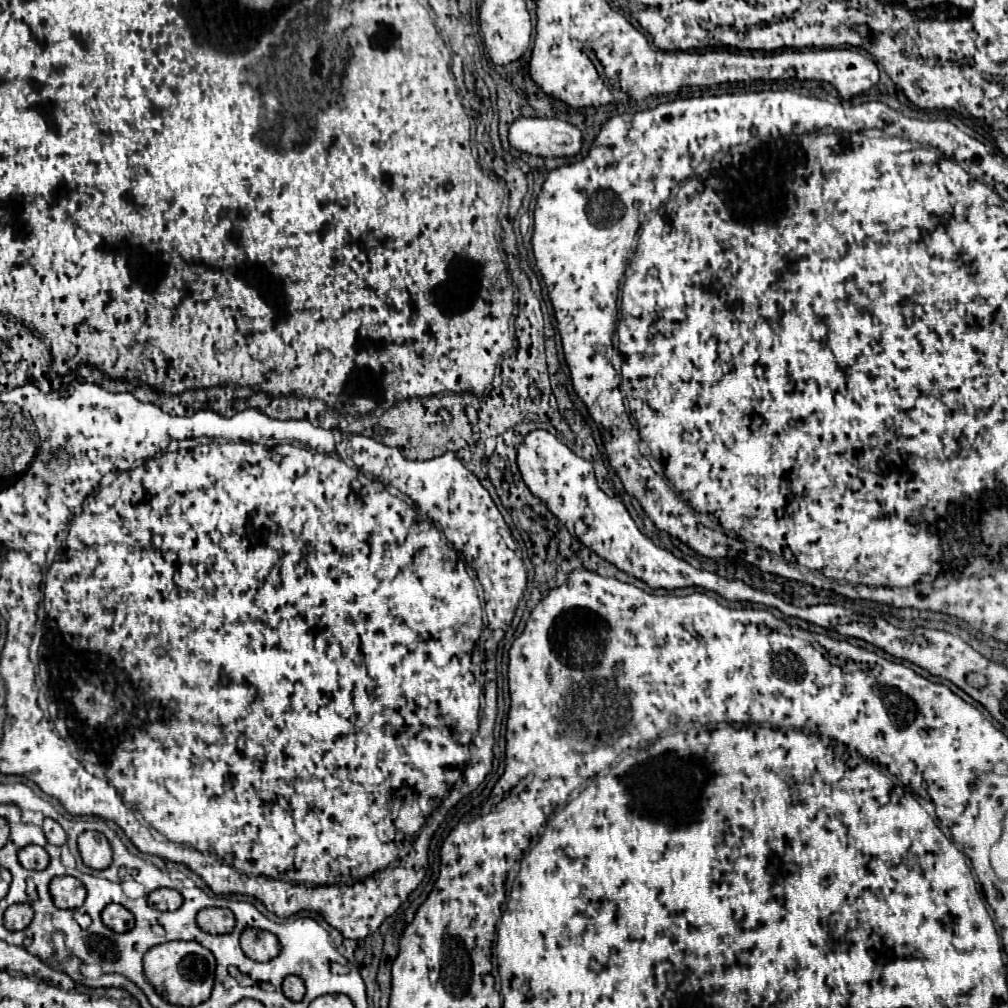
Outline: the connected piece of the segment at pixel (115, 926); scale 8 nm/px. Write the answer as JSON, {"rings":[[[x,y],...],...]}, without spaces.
{"rings":[[[108,904],[102,910],[102,922],[112,932],[128,932],[134,928],[134,916],[120,904]]]}

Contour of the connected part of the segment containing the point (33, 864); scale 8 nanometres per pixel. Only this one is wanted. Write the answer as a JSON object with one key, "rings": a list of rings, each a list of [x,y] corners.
{"rings":[[[30,844],[18,852],[18,862],[28,870],[44,870],[50,862],[50,856],[42,846]]]}

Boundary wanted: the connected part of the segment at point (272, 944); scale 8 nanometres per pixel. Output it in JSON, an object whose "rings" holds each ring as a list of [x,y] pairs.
{"rings":[[[248,928],[240,936],[240,948],[250,960],[256,962],[268,962],[278,956],[280,952],[280,942],[272,932],[258,930],[258,928]]]}

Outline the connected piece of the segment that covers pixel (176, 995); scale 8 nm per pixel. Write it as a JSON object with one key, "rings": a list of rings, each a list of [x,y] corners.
{"rings":[[[166,942],[150,948],[144,956],[144,974],[148,982],[154,986],[158,996],[176,1006],[198,1006],[202,1004],[214,984],[214,968],[216,960],[210,950],[200,946],[198,942]]]}

